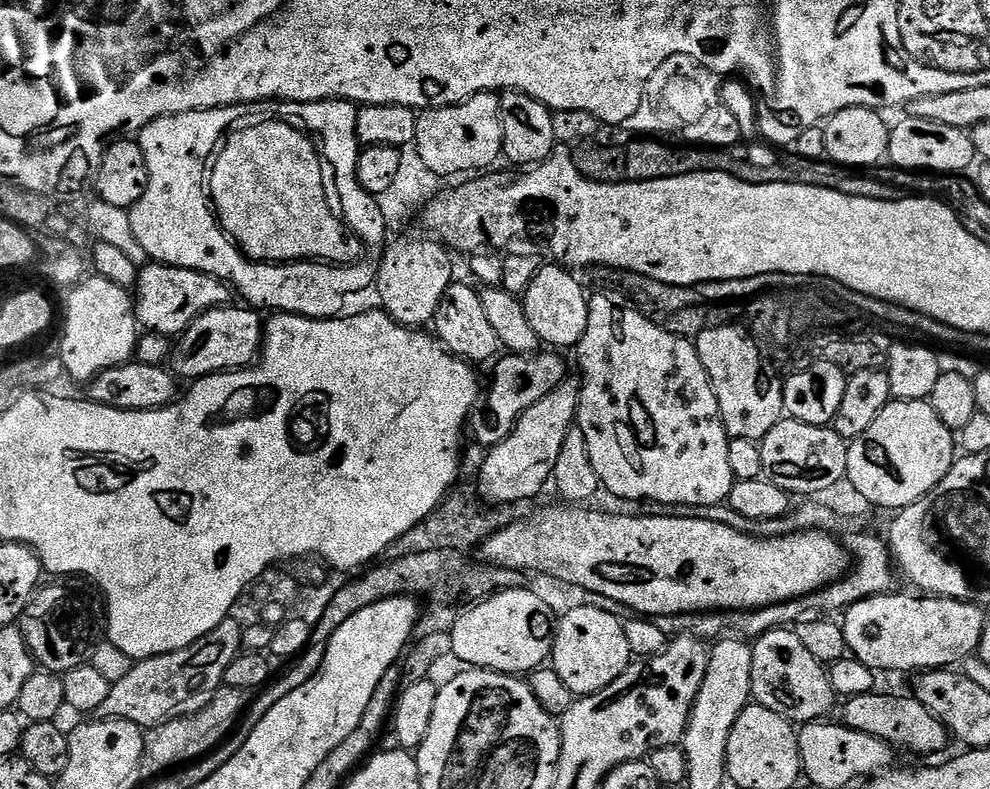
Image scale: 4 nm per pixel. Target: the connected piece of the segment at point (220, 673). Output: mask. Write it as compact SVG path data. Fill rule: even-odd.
M229 618L196 644L174 650L170 654L135 661L130 674L112 685L110 694L106 694L106 702L98 706L95 719L100 722L125 720L147 730L165 724L167 720L195 716L221 691L230 662L241 655L243 632L242 624L236 618Z

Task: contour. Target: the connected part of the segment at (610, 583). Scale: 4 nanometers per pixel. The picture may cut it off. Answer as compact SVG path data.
M588 506L561 507L532 512L517 524L496 532L482 545L483 563L495 564L498 568L519 568L525 574L541 572L564 584L577 584L644 618L720 612L754 613L773 604L813 596L815 592L843 579L850 571L849 552L839 539L835 540L824 532L748 536L719 521L641 514L616 516L615 511L598 513Z

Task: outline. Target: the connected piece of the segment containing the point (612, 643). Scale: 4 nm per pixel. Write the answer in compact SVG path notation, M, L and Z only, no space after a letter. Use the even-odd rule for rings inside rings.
M572 608L554 628L550 666L573 697L589 696L614 682L633 663L621 617L604 608Z

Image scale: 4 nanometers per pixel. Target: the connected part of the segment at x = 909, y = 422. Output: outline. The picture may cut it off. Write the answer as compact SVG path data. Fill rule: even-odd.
M893 400L874 418L870 430L848 445L847 483L854 489L856 496L861 496L869 505L877 504L880 508L899 510L909 508L916 500L921 500L930 490L946 478L946 474L958 456L958 444L954 434L944 425L942 418L934 414L928 400Z

